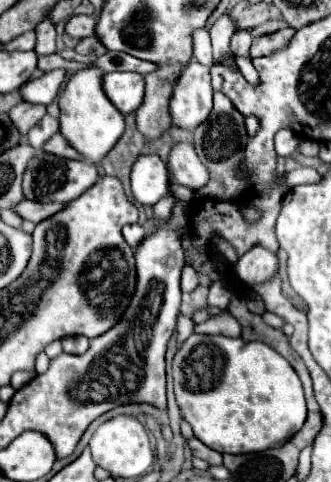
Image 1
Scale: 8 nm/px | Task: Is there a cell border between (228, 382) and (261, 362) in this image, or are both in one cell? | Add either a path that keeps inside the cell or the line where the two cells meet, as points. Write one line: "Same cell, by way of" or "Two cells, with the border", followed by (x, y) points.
Same cell, by way of (247, 364)

